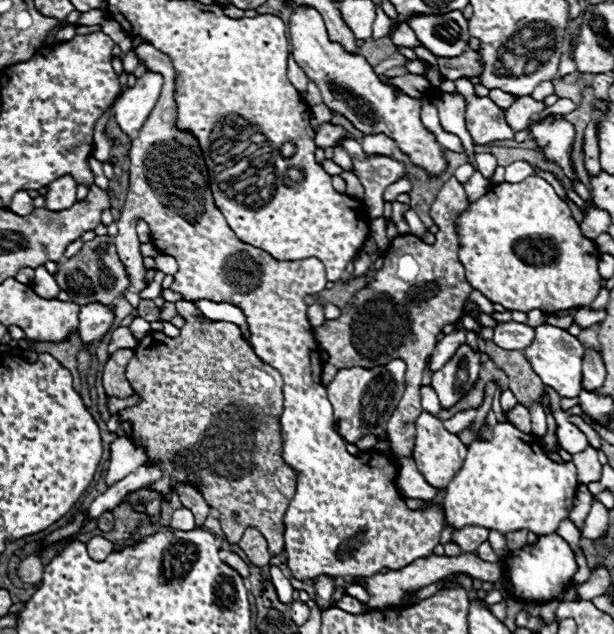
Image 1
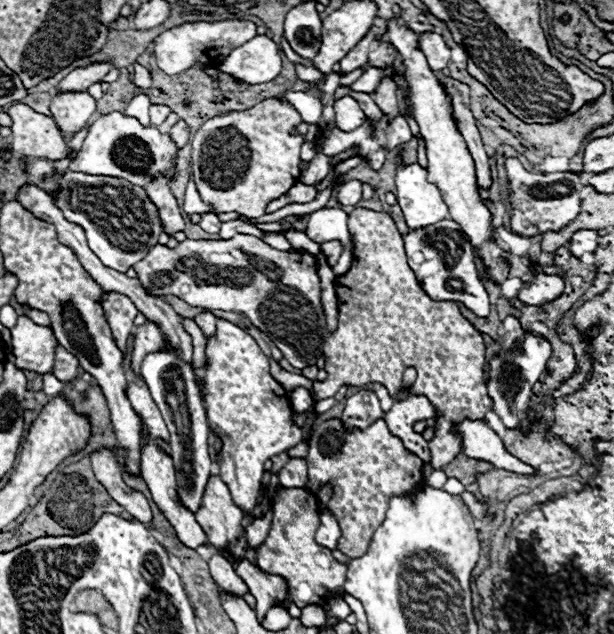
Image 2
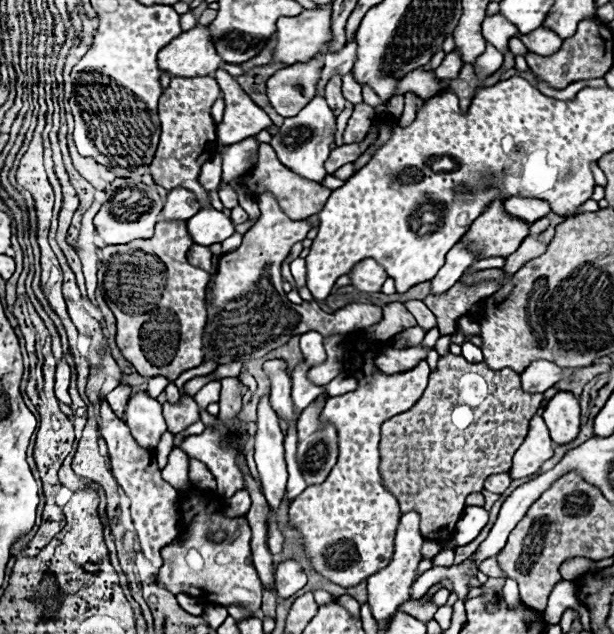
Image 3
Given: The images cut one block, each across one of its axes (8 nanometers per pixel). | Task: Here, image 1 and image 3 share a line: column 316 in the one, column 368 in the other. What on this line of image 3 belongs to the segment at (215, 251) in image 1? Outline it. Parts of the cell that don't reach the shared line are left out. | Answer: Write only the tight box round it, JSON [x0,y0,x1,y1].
[290,260,430,588]

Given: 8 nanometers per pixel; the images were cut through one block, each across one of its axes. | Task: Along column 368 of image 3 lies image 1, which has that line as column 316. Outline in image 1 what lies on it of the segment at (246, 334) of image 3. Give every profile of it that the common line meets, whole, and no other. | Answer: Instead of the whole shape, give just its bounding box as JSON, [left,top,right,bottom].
[308,304,324,328]

